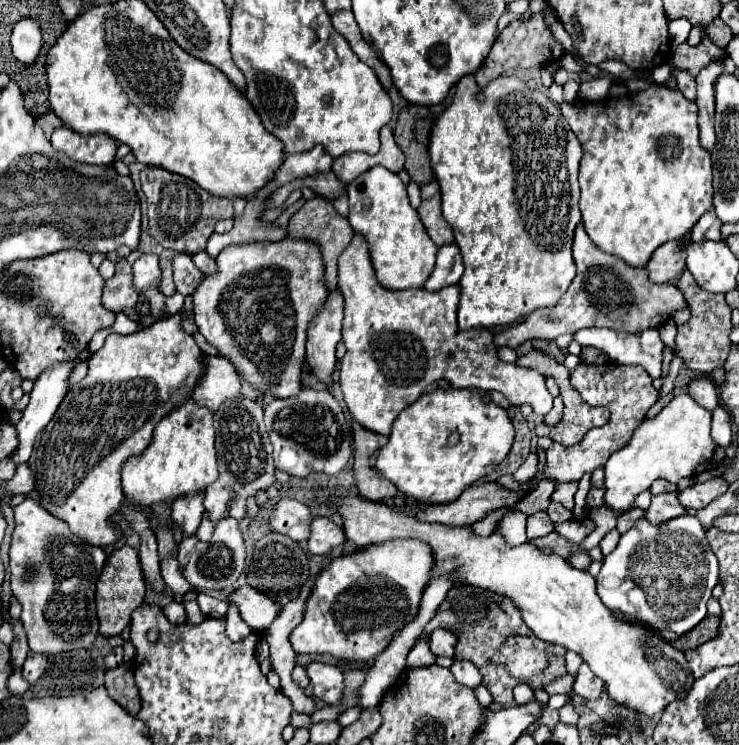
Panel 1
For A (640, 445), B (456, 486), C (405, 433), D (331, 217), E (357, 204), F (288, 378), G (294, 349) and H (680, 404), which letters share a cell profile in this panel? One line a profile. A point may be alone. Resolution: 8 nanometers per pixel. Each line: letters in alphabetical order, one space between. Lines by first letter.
A H
B C
D
E
F G

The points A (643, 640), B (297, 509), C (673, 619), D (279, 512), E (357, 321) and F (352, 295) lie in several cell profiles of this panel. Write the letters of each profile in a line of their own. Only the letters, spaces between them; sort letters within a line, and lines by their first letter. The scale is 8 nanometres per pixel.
A
B D
C
E F

